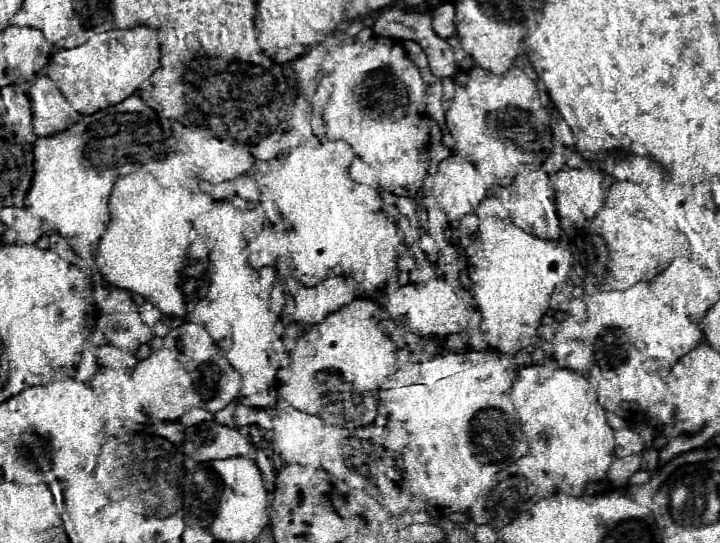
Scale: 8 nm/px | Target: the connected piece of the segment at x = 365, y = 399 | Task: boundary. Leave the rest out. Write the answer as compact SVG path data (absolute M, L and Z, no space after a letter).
M355 298L345 308L329 314L323 322L309 326L297 340L295 348L289 352L289 364L281 374L283 382L283 400L291 404L293 408L319 416L325 424L337 426L337 428L359 428L365 424L371 424L377 416L377 392L383 378L393 370L395 364L395 352L393 342L389 336L379 330L371 322L371 314L377 308L377 304L369 298Z

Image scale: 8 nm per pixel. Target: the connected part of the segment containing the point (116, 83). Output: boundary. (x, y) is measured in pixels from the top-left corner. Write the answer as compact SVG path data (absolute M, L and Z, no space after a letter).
M147 26L131 30L109 30L93 34L77 48L61 48L47 66L49 76L57 82L65 100L79 114L93 114L99 108L109 108L129 94L139 90L139 84L159 66L159 40Z

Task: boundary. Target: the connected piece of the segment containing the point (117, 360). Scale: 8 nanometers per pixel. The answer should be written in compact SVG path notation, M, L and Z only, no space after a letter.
M107 342L99 344L97 346L97 360L103 368L135 368L137 366L137 360L133 354L129 352L123 352Z

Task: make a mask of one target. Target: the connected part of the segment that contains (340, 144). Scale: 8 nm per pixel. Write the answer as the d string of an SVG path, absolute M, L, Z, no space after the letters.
M343 140L333 142L333 160L335 160L335 164L347 168L347 166L351 164L353 158L355 158L353 148L351 148L347 142L343 142Z

